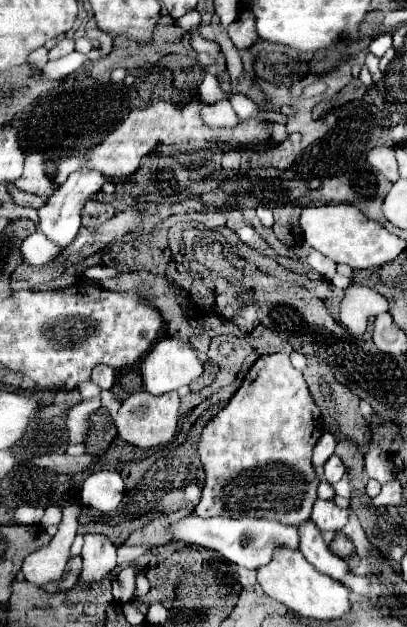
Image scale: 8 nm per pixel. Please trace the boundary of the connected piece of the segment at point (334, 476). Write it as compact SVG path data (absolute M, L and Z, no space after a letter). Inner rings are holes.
M332 454L326 460L326 464L324 464L324 476L326 476L326 480L330 484L336 484L344 476L344 464L342 464L342 460L336 454Z

